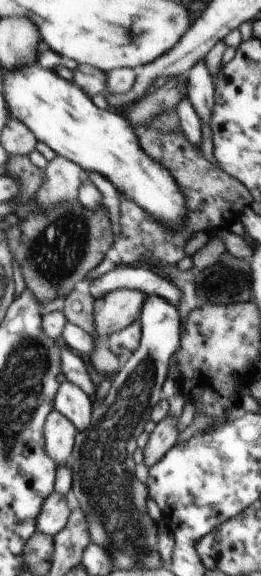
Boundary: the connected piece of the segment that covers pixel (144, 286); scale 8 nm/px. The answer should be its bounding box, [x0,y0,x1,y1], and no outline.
[88,262,180,305]

